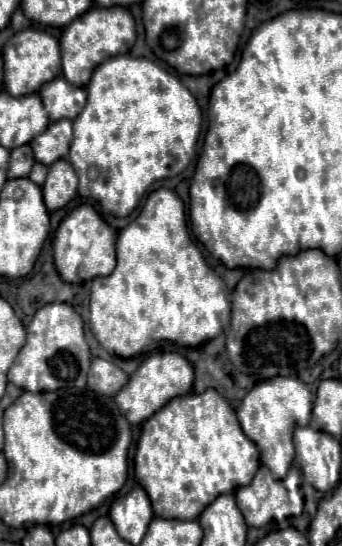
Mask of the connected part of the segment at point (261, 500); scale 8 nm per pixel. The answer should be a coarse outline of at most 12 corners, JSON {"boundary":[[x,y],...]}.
{"boundary":[[260,466],[236,490],[248,526],[300,516],[300,472],[276,480]]}

